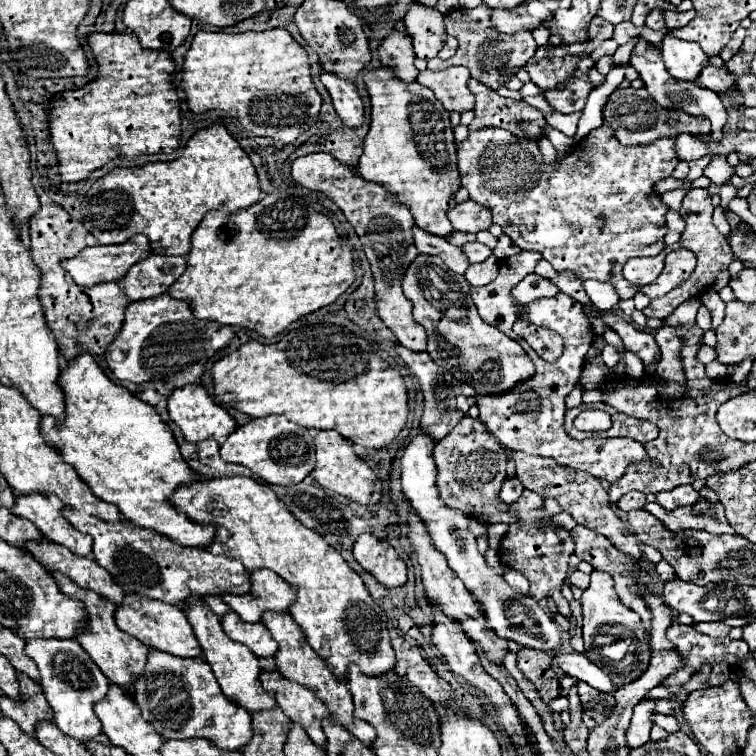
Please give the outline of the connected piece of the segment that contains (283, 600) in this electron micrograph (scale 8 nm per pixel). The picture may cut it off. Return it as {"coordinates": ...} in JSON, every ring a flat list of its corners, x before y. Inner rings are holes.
{"coordinates":[[258,569,250,573,252,577,252,593,258,601,270,611,288,611,292,601,296,599,296,591,276,573]]}

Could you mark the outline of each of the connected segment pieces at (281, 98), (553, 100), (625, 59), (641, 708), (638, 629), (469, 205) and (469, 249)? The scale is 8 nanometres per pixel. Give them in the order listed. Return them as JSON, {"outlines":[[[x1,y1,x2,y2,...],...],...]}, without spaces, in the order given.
{"outlines":[[[272,29,264,33,212,33,198,31,184,59,180,89,194,113,222,109,236,117,252,135,294,143,306,129,310,129,320,113,322,97,310,77,310,61,306,49,292,39,286,29]],[[574,77,568,85,564,85,564,89,554,89,552,93,544,93,544,97,552,109,568,115,568,113,576,113,584,109,588,93,592,89,594,85,588,79]],[[634,37,626,44,618,47,618,49,613,55,615,65,628,65,629,64,630,55,637,39,638,37]],[[644,699,640,701,640,705,636,705,628,733,626,733,630,747,640,747,650,739,654,713,656,713,656,699]],[[594,571,592,573,592,583,590,587,582,593,580,599,582,611,584,611,584,647,586,647,586,657,596,663,598,667,612,677,612,683,616,687,626,685,636,681,636,677,642,677,644,669,648,669,648,661,652,655,652,647,646,639,646,629,640,621,640,615,634,613,632,609,624,607,620,601,614,581,608,573]],[[466,201,452,207,448,211,448,217,454,229,462,233,478,233,478,231,490,229,492,225,492,213,488,211,488,207,478,205,474,201]],[[478,241,466,243,462,249,464,249,464,253,468,255,470,263,482,263,482,261,486,261,486,259,490,257,490,253,492,253,486,245,482,245,482,243,478,243]]]}

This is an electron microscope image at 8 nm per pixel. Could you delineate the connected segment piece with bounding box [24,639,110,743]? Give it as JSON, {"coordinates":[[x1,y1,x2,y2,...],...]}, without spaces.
{"coordinates":[[32,639,26,641,24,653,34,659,40,669,40,687,54,711,54,725,82,743,100,735,102,729,94,713,94,703,108,693,110,681,98,665,94,665,88,653,84,653,80,643,76,639]]}

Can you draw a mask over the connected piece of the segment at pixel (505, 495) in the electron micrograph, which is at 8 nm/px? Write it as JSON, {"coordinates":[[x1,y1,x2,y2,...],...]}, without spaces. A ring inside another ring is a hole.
{"coordinates":[[516,477,506,479,504,485,502,485,502,491,500,491,500,499,502,499,504,503,514,503,514,501,518,501,518,497,522,495,522,491,524,491,524,485,522,485]]}

